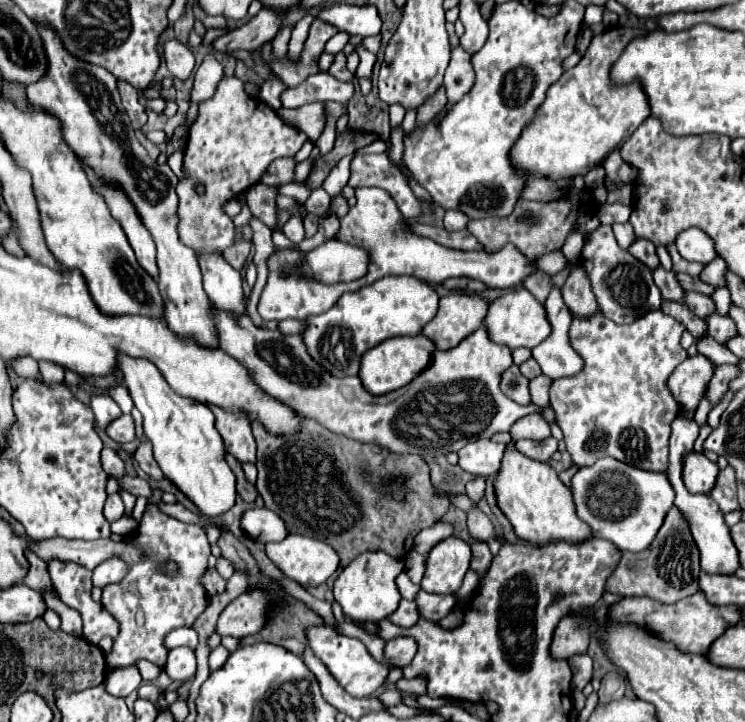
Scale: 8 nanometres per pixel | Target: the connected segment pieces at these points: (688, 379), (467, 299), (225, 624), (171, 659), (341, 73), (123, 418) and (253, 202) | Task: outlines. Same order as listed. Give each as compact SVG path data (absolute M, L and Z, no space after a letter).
M698 353L676 367L672 377L668 379L668 385L676 401L680 401L680 405L698 405L704 397L704 389L712 375L714 363Z
M448 293L440 297L440 307L434 319L424 327L424 335L430 337L438 349L446 351L456 347L464 337L484 325L490 301L480 295Z
M244 593L236 597L218 617L216 633L220 637L246 637L260 631L260 621L264 621L264 597L260 593Z
M176 647L168 653L168 661L164 665L164 671L174 681L184 681L194 677L196 673L196 657L190 647Z
M342 53L336 55L336 59L334 59L334 63L332 63L332 67L330 67L328 73L334 75L338 81L352 81L352 77L354 77L354 75L346 69L346 57L344 57Z
M120 415L112 425L106 427L106 435L116 443L128 443L134 439L134 419L132 415Z
M252 185L248 189L248 207L250 213L260 219L264 225L268 225L270 229L276 227L276 189L268 187L268 185Z

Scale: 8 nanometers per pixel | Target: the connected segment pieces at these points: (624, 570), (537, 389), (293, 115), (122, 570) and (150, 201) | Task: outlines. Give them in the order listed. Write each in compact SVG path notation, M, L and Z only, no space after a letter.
M672 507L656 535L656 541L644 553L644 567L632 567L632 553L624 553L618 569L608 579L606 591L622 595L622 597L650 597L660 603L676 603L684 597L690 597L698 591L698 575L700 575L700 557L696 543L688 533L688 523L680 517L680 511Z
M540 375L530 381L530 393L532 393L532 403L540 407L548 407L548 385L552 383L550 377Z
M310 103L310 105L304 105L304 107L296 107L296 109L282 107L278 113L280 113L280 117L284 117L284 121L302 129L310 137L312 143L316 143L316 139L324 131L326 117L328 117L324 103Z
M110 557L94 569L94 585L104 587L110 583L120 583L128 573L128 563L120 557Z
M38 29L48 55L48 73L36 85L30 85L28 99L64 121L68 147L108 185L116 185L134 205L140 221L150 231L158 247L160 279L158 289L164 301L164 317L174 333L196 333L204 345L216 345L212 321L208 321L210 301L202 289L196 253L178 237L178 179L168 165L158 165L136 139L130 119L120 101L116 79L96 65L86 65L68 57L52 29Z

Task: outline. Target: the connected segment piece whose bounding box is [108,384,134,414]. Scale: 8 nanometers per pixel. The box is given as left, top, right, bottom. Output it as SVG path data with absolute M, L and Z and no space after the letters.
M120 384L108 391L108 395L116 401L116 403L121 408L123 414L130 414L134 408L134 403L130 397L129 391L126 386Z

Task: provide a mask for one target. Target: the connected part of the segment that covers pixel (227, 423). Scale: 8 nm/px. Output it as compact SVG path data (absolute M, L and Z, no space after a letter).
M212 409L216 415L216 429L224 439L224 447L230 455L234 455L240 463L256 463L256 441L252 437L252 429L244 417L236 417L236 413L222 413L222 409Z

